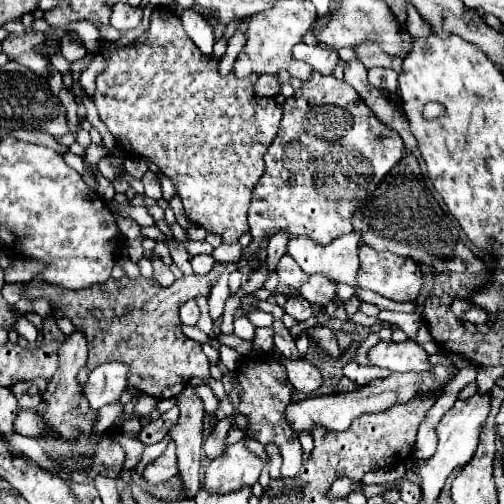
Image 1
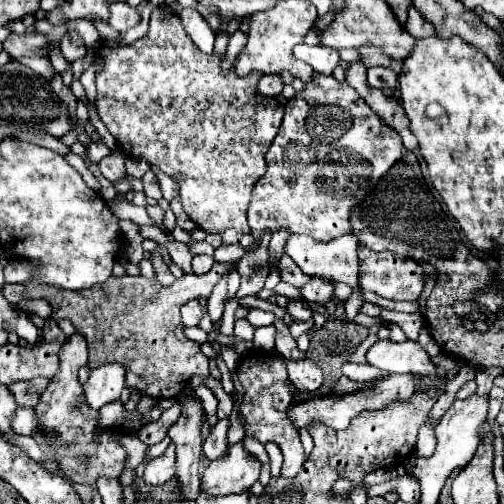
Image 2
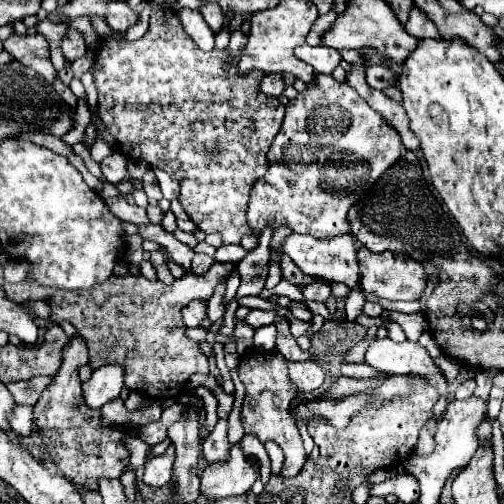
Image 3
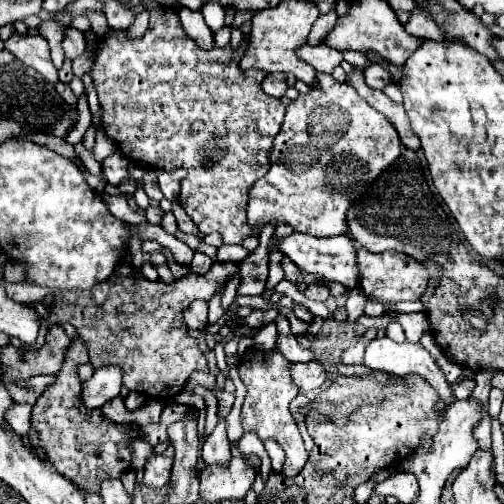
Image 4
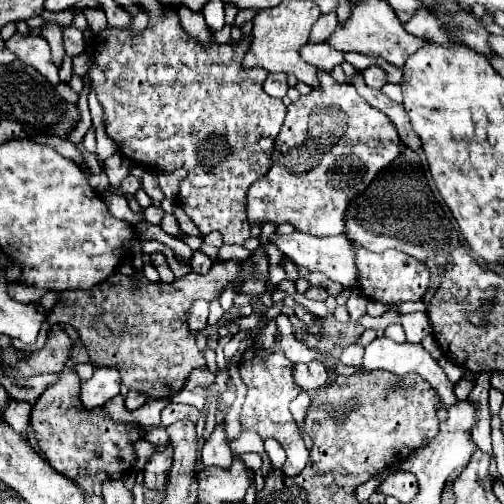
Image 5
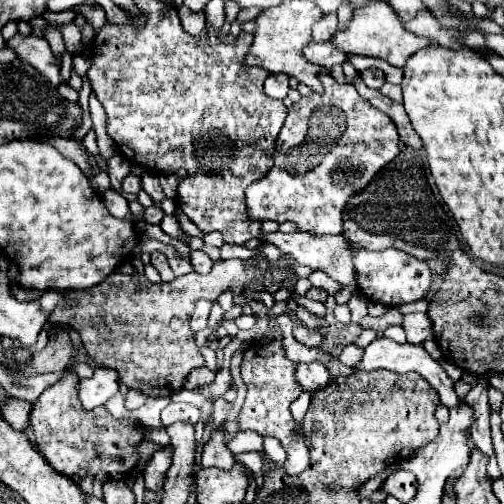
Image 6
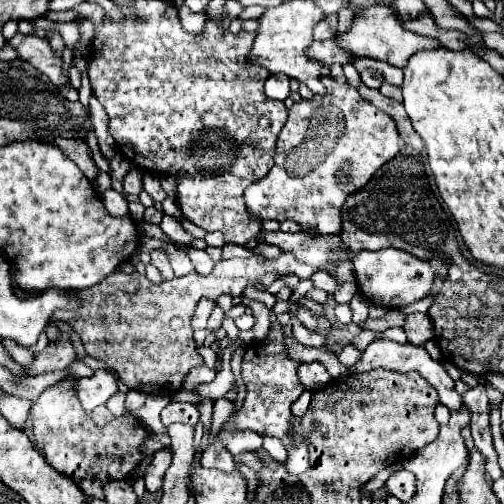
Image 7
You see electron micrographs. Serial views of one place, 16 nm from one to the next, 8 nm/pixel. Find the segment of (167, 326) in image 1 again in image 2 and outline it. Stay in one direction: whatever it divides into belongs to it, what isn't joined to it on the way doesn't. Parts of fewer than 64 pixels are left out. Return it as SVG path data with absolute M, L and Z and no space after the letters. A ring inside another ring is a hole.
M216 262L210 272L204 276L184 274L172 286L162 286L158 280L148 280L144 276L120 276L108 278L104 284L96 284L96 288L88 288L88 292L68 292L62 288L44 288L44 284L36 284L36 280L28 280L22 284L4 284L4 296L14 304L20 300L38 300L44 298L52 306L52 320L70 320L76 330L81 333L88 344L88 366L94 370L108 362L118 362L126 366L126 386L138 390L150 398L164 400L164 398L178 398L186 388L186 382L194 374L208 376L208 358L202 354L200 344L186 338L184 324L180 318L180 308L194 298L210 298L216 282L220 276L228 272L230 264Z

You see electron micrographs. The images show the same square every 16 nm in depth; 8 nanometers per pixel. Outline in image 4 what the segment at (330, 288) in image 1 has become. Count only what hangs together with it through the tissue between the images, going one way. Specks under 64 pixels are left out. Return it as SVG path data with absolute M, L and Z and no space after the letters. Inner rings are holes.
M308 286L304 296L310 298L310 300L325 302L330 296L329 288L324 288L324 286Z

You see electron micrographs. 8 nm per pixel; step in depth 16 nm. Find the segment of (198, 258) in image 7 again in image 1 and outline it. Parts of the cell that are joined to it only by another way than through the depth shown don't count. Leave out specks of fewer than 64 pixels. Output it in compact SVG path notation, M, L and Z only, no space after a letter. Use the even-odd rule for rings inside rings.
M204 254L194 256L194 258L192 258L192 268L194 268L194 274L208 274L208 272L212 270L214 262L216 262L216 260L214 260L212 256L204 256Z

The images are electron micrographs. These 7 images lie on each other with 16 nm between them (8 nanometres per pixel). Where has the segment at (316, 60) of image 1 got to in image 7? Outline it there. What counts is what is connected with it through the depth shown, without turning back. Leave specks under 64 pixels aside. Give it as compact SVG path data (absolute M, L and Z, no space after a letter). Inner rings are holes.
M334 38L330 40L324 40L324 42L314 42L310 48L308 48L308 56L322 62L322 64L354 64L354 54L352 52L344 52L344 48L340 48Z

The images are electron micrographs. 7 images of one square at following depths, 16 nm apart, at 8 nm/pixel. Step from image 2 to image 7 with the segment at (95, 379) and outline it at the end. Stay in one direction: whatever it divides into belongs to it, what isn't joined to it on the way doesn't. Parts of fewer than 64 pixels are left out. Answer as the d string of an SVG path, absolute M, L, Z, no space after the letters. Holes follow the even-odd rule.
M98 370L90 378L76 380L76 396L82 402L86 412L92 412L96 406L106 404L106 400L118 392L114 372Z

